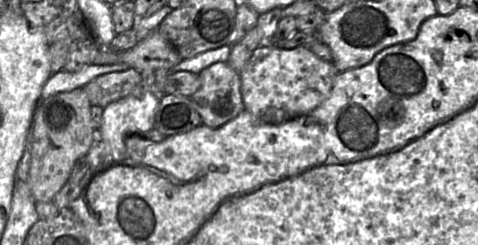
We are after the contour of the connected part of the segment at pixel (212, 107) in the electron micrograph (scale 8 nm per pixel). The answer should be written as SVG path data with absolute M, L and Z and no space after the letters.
M217 62L200 73L200 88L191 96L202 124L219 128L245 110L241 79L228 62Z

